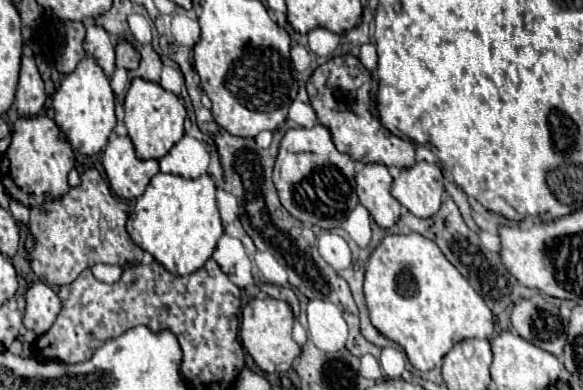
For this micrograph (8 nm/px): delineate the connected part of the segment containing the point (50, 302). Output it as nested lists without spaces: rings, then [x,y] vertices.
[[[36,280],[26,292],[26,310],[22,318],[24,328],[36,334],[44,334],[54,324],[58,312],[60,312],[58,294],[46,282]]]

